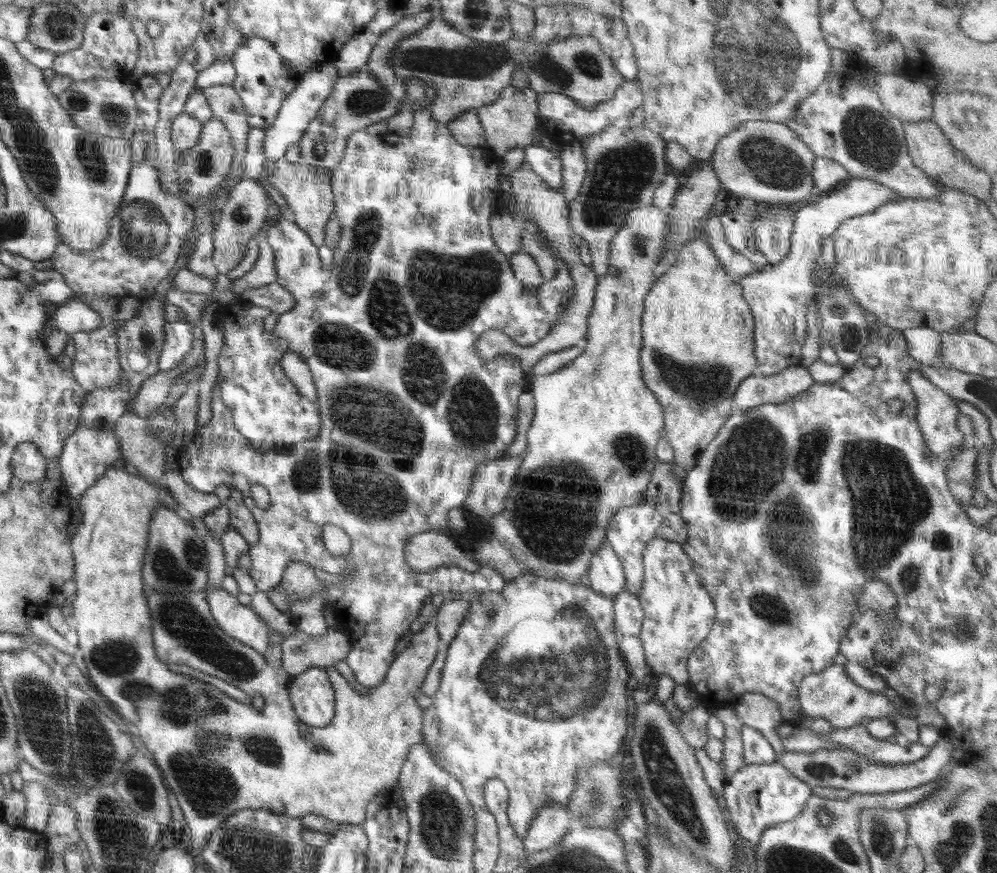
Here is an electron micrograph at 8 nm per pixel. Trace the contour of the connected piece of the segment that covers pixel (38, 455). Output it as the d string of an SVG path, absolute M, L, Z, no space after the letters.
M32 442L20 445L11 458L14 478L24 482L38 482L47 476L47 459Z

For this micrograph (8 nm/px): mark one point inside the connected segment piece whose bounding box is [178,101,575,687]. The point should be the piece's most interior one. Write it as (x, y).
(414, 210)

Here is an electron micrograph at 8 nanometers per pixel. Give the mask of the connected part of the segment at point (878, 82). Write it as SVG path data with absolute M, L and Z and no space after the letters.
M878 74L875 78L873 90L878 95L884 108L898 118L903 124L931 120L932 110L932 90L920 82L908 78L905 74Z

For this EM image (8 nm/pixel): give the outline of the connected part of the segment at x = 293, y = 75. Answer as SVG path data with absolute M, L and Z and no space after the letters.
M256 36L244 38L230 61L235 68L235 80L230 86L243 102L249 126L259 129L270 128L276 120L281 104L300 83L302 74L297 73L289 61L276 52L272 43Z

